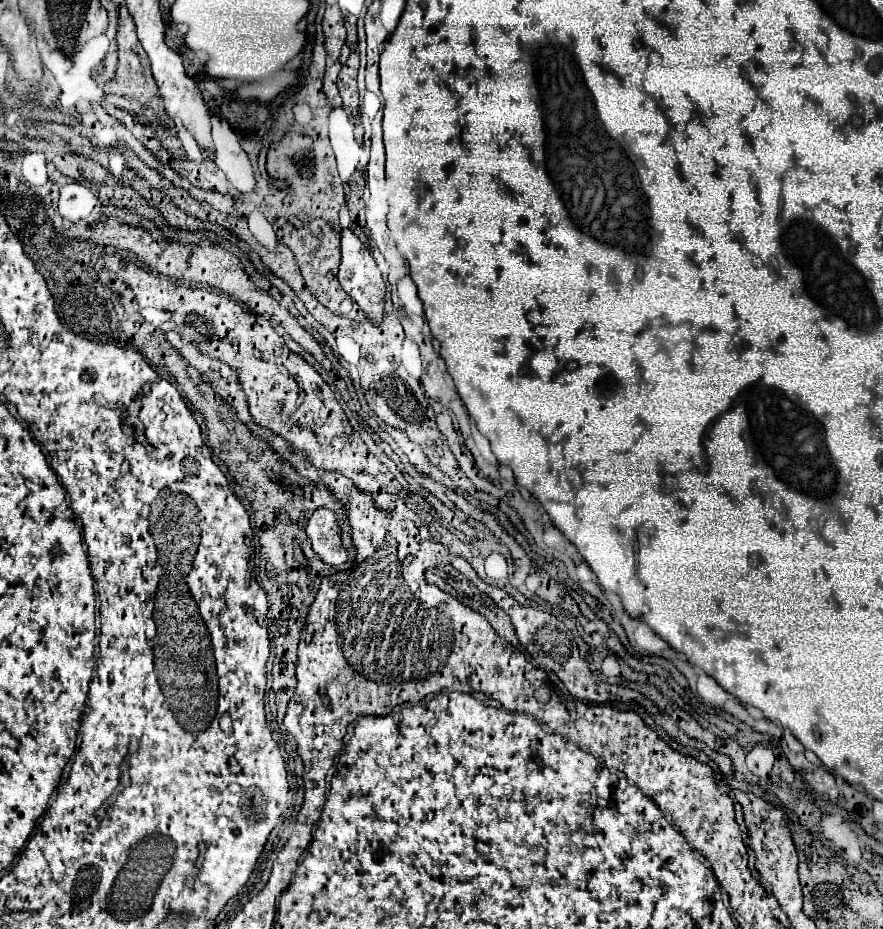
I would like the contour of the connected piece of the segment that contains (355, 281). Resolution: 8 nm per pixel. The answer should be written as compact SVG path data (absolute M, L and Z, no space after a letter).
M341 230L341 252L343 252L343 258L341 258L341 266L339 266L339 274L337 274L337 280L341 284L341 288L357 302L357 306L367 314L367 318L381 326L383 318L385 318L385 282L383 282L383 276L375 264L375 260L371 258L367 246L349 230Z

